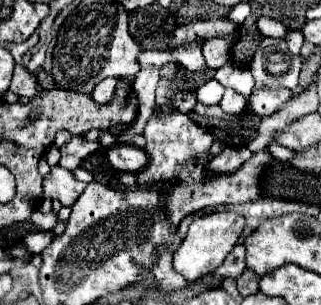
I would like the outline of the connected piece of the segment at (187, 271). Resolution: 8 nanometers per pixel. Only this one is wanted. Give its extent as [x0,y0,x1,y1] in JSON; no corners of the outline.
[173,209,245,283]

